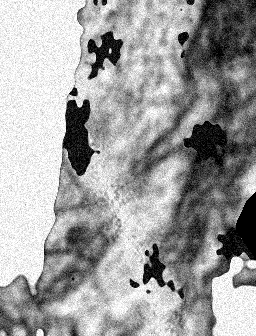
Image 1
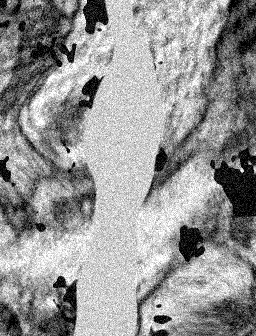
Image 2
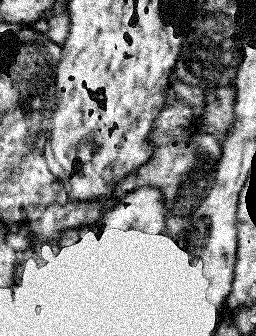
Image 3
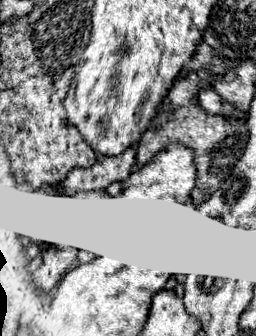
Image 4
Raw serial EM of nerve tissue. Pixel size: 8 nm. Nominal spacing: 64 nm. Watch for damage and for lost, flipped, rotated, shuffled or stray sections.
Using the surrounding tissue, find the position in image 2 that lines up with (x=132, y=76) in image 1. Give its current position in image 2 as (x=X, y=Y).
(x=168, y=67)

